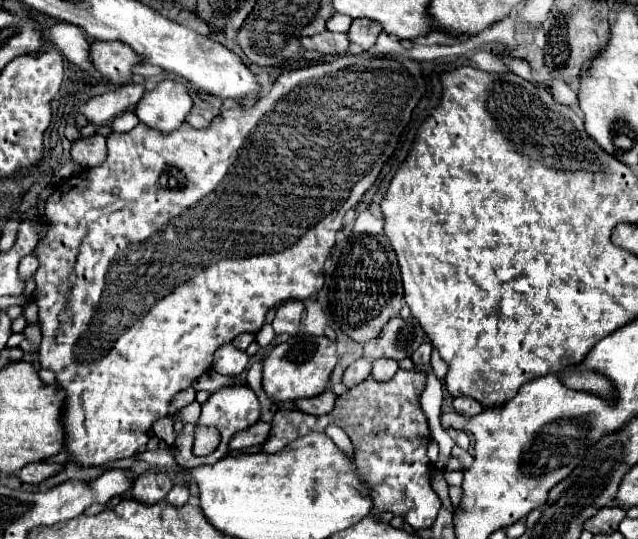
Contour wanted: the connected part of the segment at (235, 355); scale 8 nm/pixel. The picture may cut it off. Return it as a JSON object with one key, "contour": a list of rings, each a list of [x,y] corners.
{"contour":[[[227,343],[215,353],[213,371],[221,375],[239,375],[249,365],[249,355],[245,351],[239,351],[235,345]]]}

